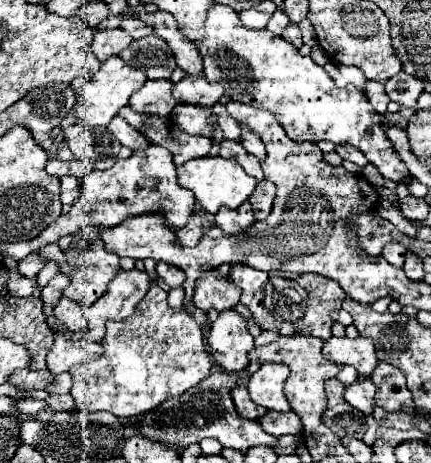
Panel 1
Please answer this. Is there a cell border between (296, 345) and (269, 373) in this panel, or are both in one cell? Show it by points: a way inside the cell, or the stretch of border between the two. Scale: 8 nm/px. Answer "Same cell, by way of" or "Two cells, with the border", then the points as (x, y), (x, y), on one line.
Two cells, with the border (262, 364), (275, 362), (284, 363), (288, 366), (289, 376), (285, 381), (283, 391), (288, 402), (290, 402), (291, 409)

